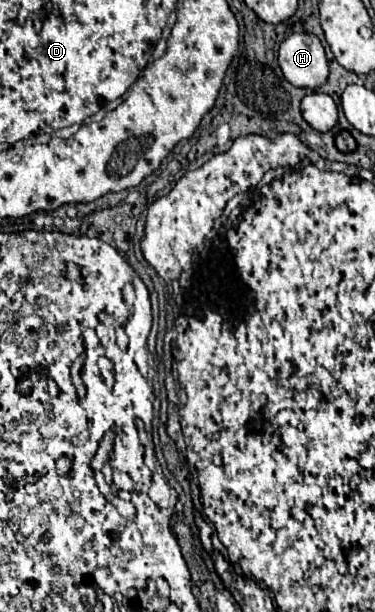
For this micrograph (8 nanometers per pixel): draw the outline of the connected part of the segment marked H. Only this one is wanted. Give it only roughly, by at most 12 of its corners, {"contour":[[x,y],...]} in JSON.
{"contour":[[315,34],[281,42],[279,66],[299,88],[319,88],[329,62]]}

